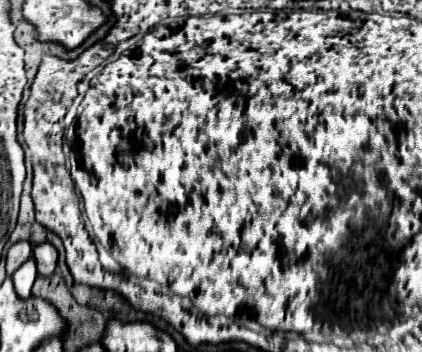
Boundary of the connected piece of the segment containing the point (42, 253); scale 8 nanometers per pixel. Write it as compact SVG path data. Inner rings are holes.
M39 243L33 247L33 259L37 263L37 273L47 277L53 275L57 267L57 251L51 243Z

